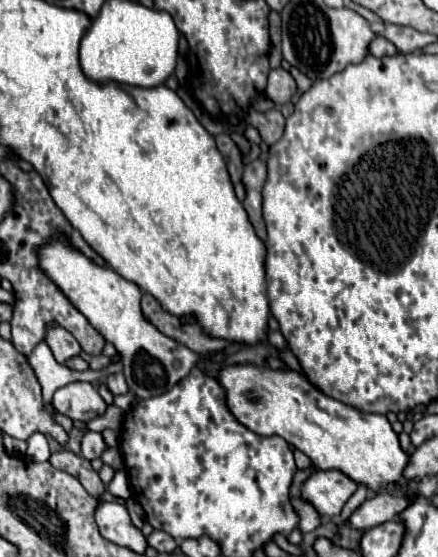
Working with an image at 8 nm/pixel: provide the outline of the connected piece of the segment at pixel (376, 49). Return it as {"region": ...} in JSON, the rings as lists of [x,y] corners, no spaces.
{"region":[[[375,37],[371,43],[369,43],[369,53],[373,57],[385,57],[385,55],[395,55],[397,49],[393,43],[385,41],[383,37]]]}

